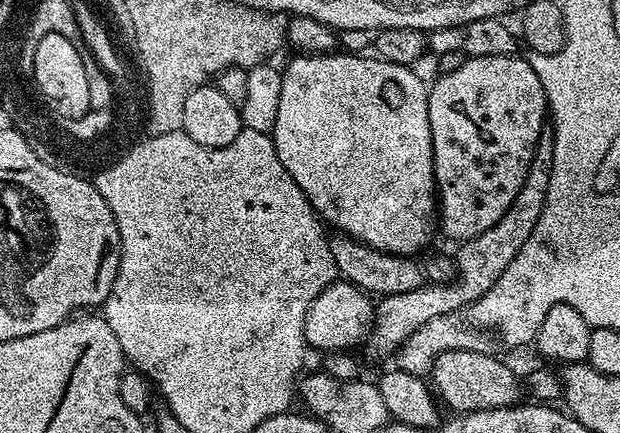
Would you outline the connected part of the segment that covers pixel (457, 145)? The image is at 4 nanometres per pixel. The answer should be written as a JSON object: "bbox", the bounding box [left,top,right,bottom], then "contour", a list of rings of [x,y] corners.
{"bbox":[428,53,548,244],"contour":[[[517,53],[467,57],[456,72],[442,74],[429,87],[428,124],[432,128],[436,210],[440,215],[441,233],[443,230],[454,244],[472,240],[480,236],[480,232],[488,232],[488,228],[508,212],[508,204],[516,200],[516,192],[520,192],[524,185],[538,137],[547,125],[548,107],[540,76],[532,72],[529,57],[518,57]]]}

